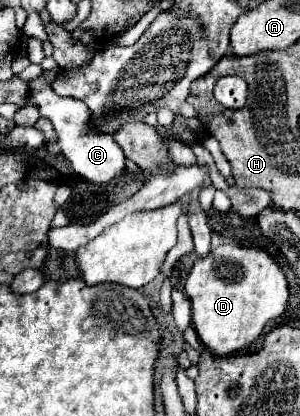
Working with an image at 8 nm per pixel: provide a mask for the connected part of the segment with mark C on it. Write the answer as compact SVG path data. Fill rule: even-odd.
M37 77L31 81L31 97L27 103L39 105L41 115L53 123L61 153L71 161L77 175L85 177L91 183L107 183L125 169L125 155L121 147L115 143L111 135L99 133L99 129L93 127L91 111L87 109L83 101L77 101L73 97L55 95L53 89L45 83L45 79Z

